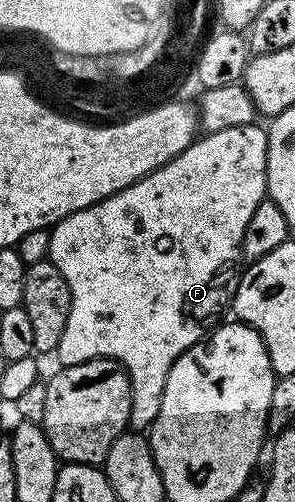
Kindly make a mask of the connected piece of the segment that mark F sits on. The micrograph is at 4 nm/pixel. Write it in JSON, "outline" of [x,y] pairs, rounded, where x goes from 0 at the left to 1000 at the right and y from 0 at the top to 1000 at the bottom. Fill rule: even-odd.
{"outline":[[[885,249],[817,251],[814,255],[759,255],[759,263],[698,267],[647,283],[644,293],[610,303],[569,327],[512,347],[492,347],[471,363],[451,363],[434,375],[400,378],[380,390],[339,398],[281,418],[244,422],[224,434],[203,436],[169,458],[169,510],[163,520],[203,534],[217,558],[231,558],[231,574],[244,582],[244,622],[231,622],[231,645],[217,653],[217,669],[190,699],[190,713],[210,729],[241,729],[295,721],[315,713],[386,713],[441,751],[447,773],[447,813],[441,815],[441,849],[458,859],[481,861],[519,849],[542,821],[542,805],[556,797],[556,765],[569,765],[569,741],[583,741],[583,725],[637,693],[688,679],[729,649],[742,647],[753,624],[783,616],[793,584],[814,552],[814,522],[820,514],[820,480],[827,452],[868,422],[868,406],[905,392],[902,384],[902,269],[905,261]]]}

